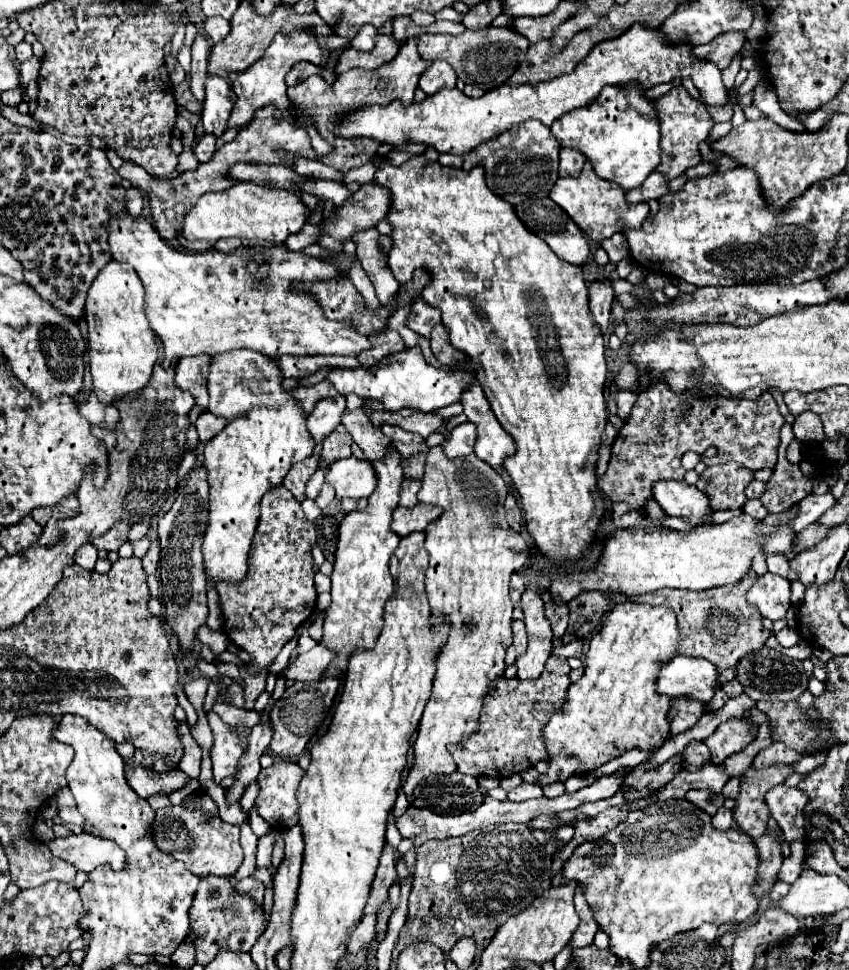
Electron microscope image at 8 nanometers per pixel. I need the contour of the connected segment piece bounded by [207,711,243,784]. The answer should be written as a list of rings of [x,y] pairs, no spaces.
[[[213,711],[207,713],[207,719],[215,735],[215,743],[211,749],[213,781],[219,784],[223,777],[235,775],[239,757],[243,753],[243,743],[239,741],[237,731],[231,725],[223,723]]]

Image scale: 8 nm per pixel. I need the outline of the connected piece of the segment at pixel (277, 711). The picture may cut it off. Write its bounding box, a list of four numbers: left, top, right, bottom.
[271,677,339,761]

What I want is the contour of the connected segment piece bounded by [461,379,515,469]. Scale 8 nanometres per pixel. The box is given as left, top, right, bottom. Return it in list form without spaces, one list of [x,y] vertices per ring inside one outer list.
[[[473,379],[473,383],[463,391],[461,405],[465,409],[463,413],[467,415],[467,419],[477,427],[475,455],[485,463],[491,463],[491,467],[495,469],[501,467],[503,459],[507,455],[513,455],[515,441],[509,433],[503,431],[503,427],[495,419],[491,405],[487,403],[487,397],[479,387],[477,379]]]

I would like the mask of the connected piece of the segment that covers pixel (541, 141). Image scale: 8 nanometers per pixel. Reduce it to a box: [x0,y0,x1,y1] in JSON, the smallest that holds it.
[463,121,559,205]

